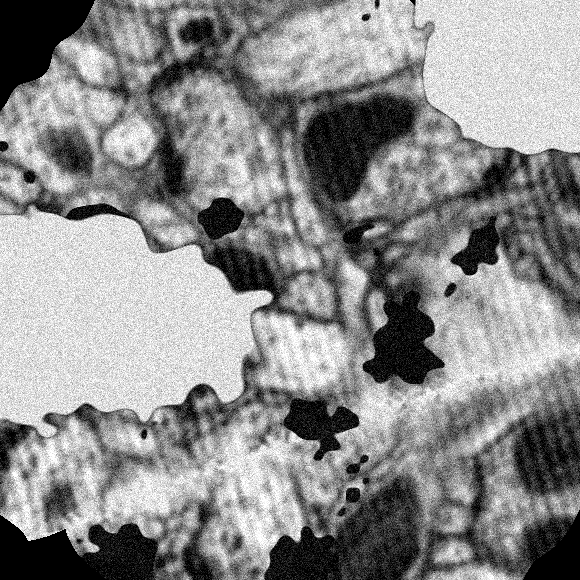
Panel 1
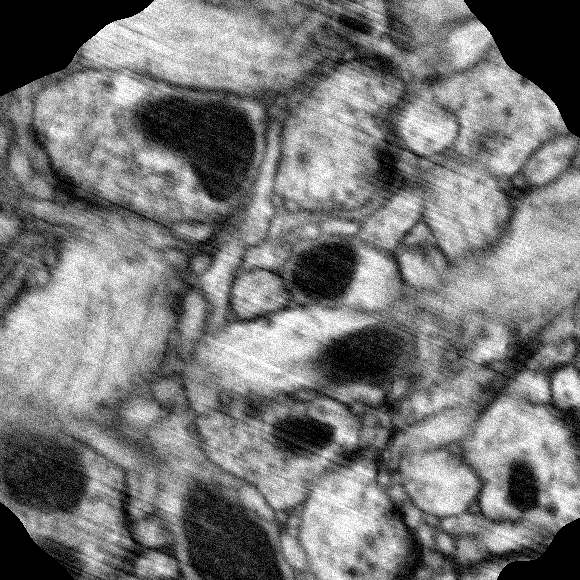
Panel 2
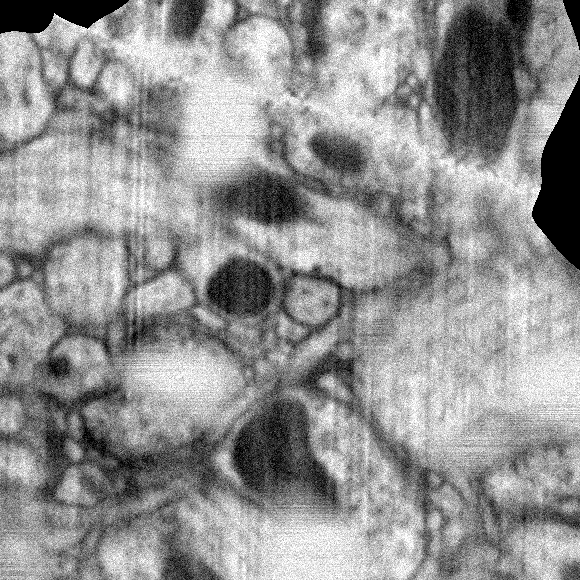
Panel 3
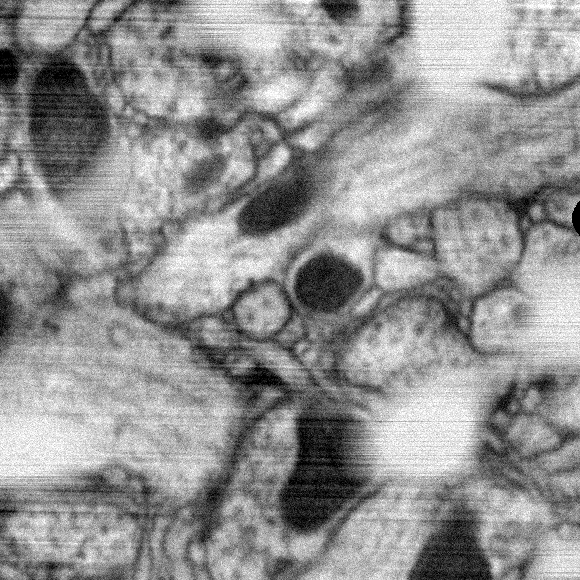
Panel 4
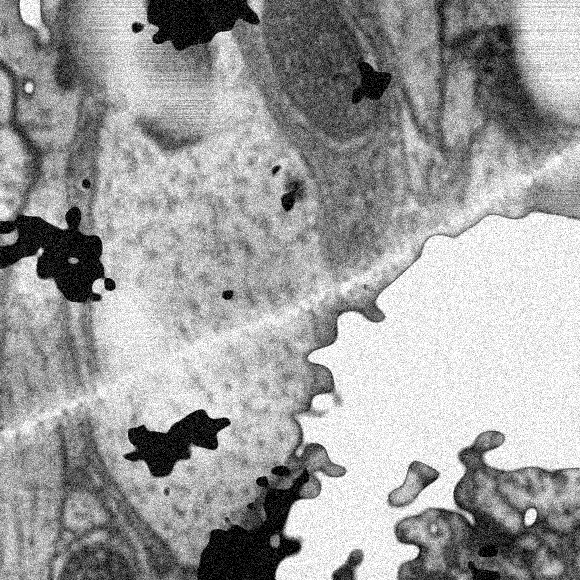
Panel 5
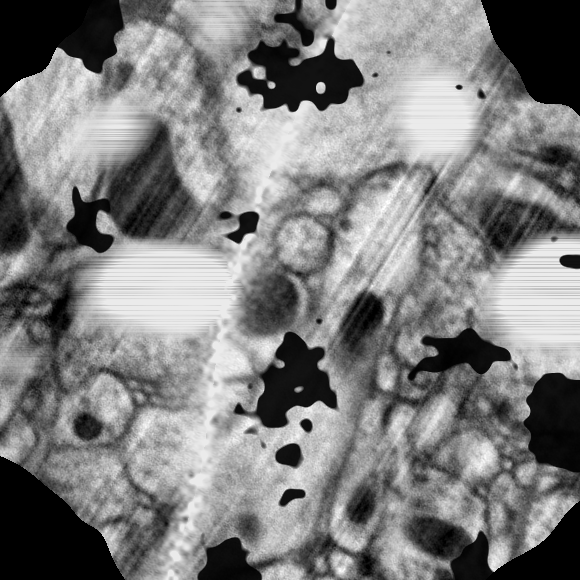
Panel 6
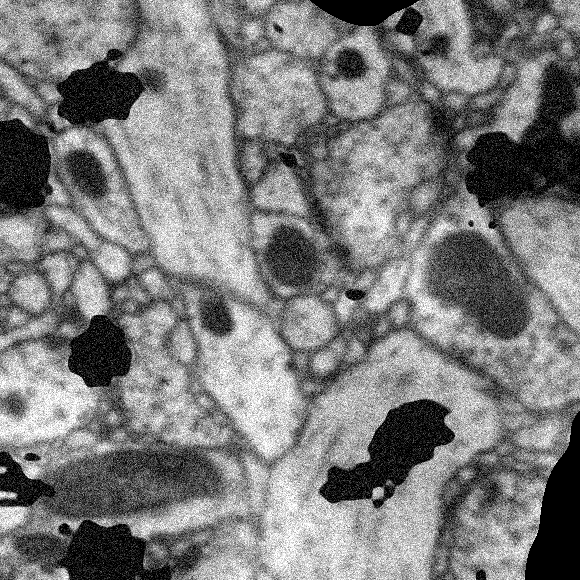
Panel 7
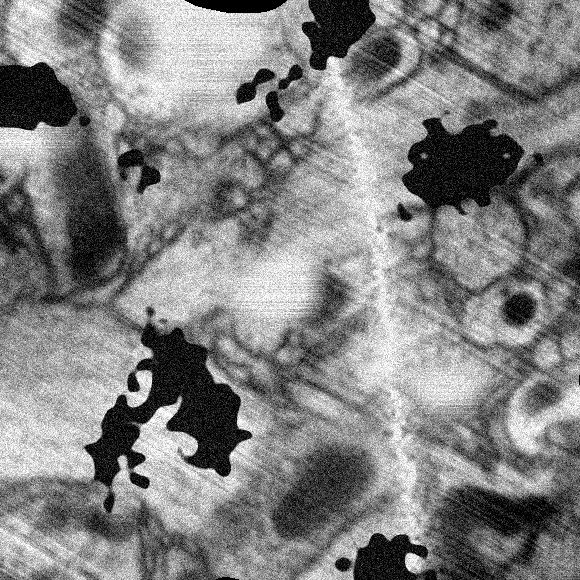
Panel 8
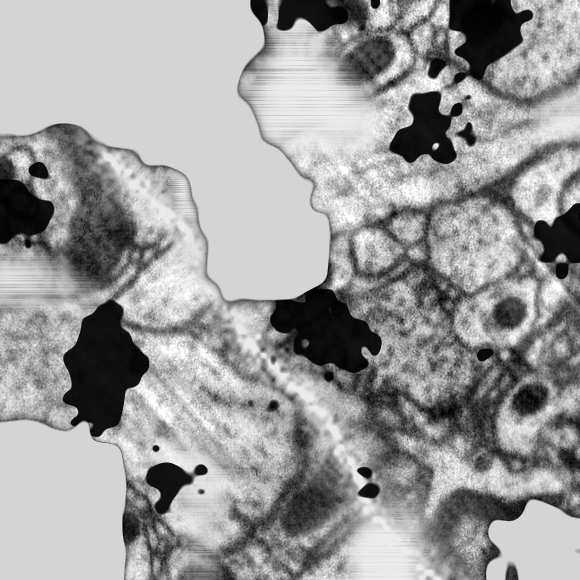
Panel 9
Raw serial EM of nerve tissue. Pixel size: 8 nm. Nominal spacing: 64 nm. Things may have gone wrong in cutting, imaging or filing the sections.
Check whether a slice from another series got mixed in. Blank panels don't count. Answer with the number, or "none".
5

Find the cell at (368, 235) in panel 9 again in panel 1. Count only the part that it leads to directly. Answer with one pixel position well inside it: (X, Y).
(42, 115)

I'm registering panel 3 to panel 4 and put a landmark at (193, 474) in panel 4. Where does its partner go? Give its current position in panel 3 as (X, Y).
(418, 442)

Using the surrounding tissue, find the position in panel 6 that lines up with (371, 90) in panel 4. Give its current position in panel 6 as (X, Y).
(355, 486)

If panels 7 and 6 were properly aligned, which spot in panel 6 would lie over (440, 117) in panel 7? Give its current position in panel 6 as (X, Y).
(58, 323)

